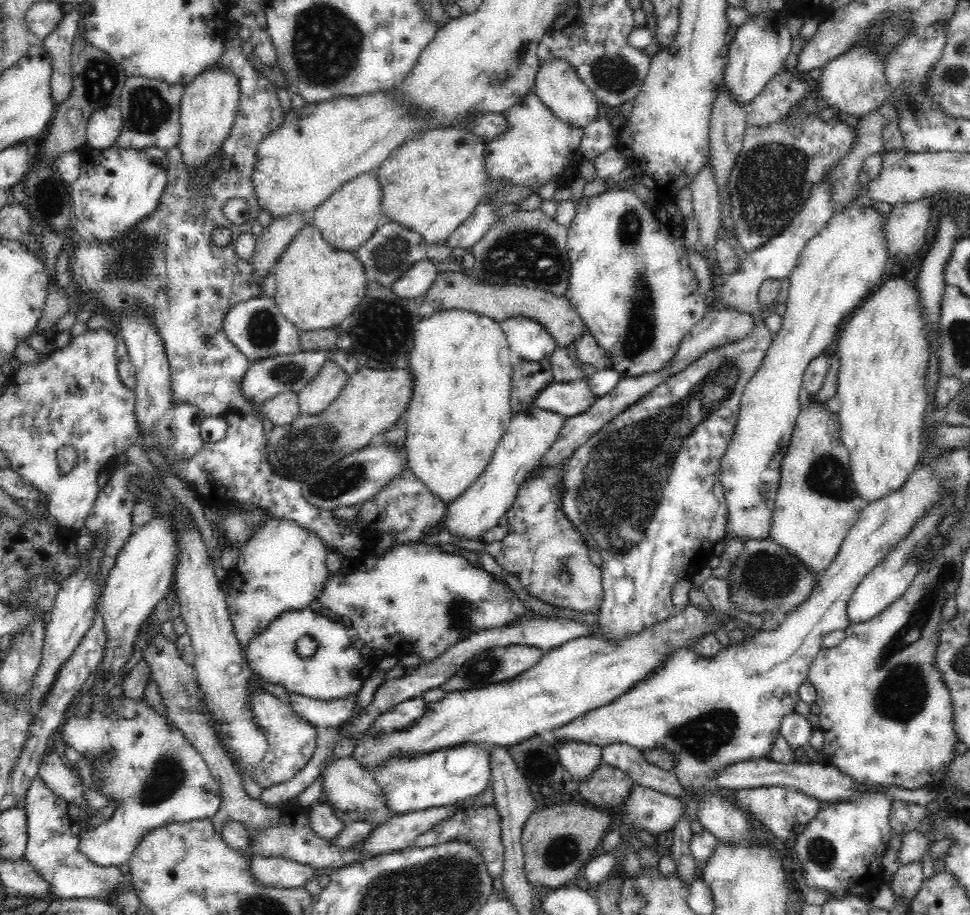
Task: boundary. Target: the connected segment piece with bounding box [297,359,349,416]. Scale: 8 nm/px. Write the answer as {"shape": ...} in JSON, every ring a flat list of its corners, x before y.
{"shape":[[327,359,319,374,297,392,302,415,317,415,342,392,349,375,337,363]]}

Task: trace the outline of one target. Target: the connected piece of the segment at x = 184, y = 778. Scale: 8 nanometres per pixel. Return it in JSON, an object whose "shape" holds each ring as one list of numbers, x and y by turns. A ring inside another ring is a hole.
{"shape":[[112,697,110,704,103,698,91,698,89,701,92,703,92,712,88,718,82,719,74,712,64,721,64,742,80,752,81,756,92,757,114,752,110,763,100,763,95,768,95,784,99,786,97,792,115,805,116,809,105,823,94,829,85,829,80,834,78,851,84,858,90,859,98,867,119,867,128,862,129,856,134,854,137,841,150,829,174,822,212,818,223,807,220,785,212,778,202,755,178,728,157,714,145,698,132,700]]}

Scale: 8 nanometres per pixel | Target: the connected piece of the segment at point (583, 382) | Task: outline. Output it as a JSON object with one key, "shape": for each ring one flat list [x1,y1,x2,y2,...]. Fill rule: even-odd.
{"shape":[[586,378,568,382,554,381,538,392,533,405,570,418,587,411,597,398,592,394]]}

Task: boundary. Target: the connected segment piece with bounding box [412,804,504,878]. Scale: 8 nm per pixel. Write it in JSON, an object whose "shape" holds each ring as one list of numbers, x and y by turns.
{"shape":[[464,804,450,818,414,838,412,846,426,848,451,842,452,839,458,839,462,843,470,843,473,850,478,851,484,857,488,873,496,878,501,876,502,868,504,868,504,843,501,839,501,818,495,806,475,807,471,804]]}

